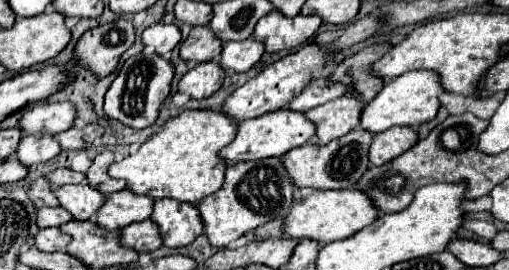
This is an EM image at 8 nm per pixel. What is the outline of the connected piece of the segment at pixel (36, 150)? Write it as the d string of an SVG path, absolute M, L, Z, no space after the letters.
M35 133L35 135L23 137L19 143L19 149L17 149L19 161L27 167L49 161L49 159L57 157L59 153L61 153L61 147L57 145L55 137L45 135L45 133Z

